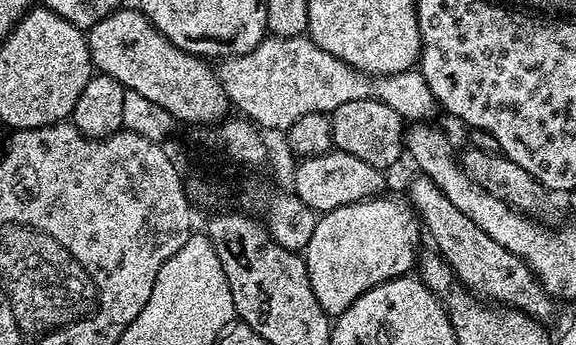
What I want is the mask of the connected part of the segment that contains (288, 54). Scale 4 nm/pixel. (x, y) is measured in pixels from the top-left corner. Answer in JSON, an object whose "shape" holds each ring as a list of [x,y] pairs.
{"shape":[[[278,35],[272,37],[266,37],[259,45],[255,45],[255,49],[251,49],[247,53],[242,55],[231,55],[220,60],[221,67],[216,68],[216,73],[221,79],[221,84],[223,89],[227,93],[230,102],[234,108],[237,107],[242,116],[248,119],[250,123],[256,125],[258,128],[264,129],[266,132],[269,131],[278,131],[278,133],[284,133],[289,130],[291,125],[295,125],[295,121],[299,121],[299,117],[307,117],[307,113],[315,113],[316,111],[322,113],[331,113],[335,109],[339,109],[339,105],[347,105],[347,101],[363,101],[364,99],[377,99],[383,105],[391,105],[391,109],[395,109],[395,113],[399,113],[402,119],[408,121],[410,124],[414,123],[424,123],[426,121],[432,120],[434,117],[433,114],[438,114],[439,104],[437,98],[431,93],[431,85],[427,85],[427,81],[421,75],[420,70],[410,69],[404,71],[403,73],[397,73],[395,75],[383,75],[378,78],[375,75],[364,75],[363,72],[357,71],[354,67],[349,67],[343,61],[339,61],[337,57],[331,53],[327,53],[323,49],[319,49],[319,45],[315,45],[313,40],[308,37],[302,37],[296,35],[295,37],[279,37]]]}

